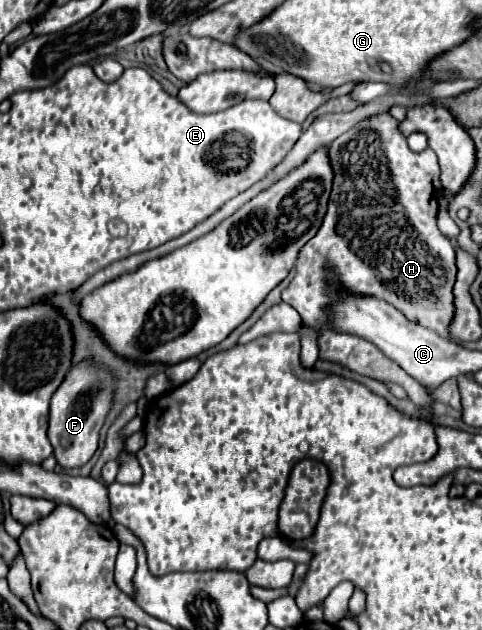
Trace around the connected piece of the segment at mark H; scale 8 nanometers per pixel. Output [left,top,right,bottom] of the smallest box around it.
[282,112,456,408]

